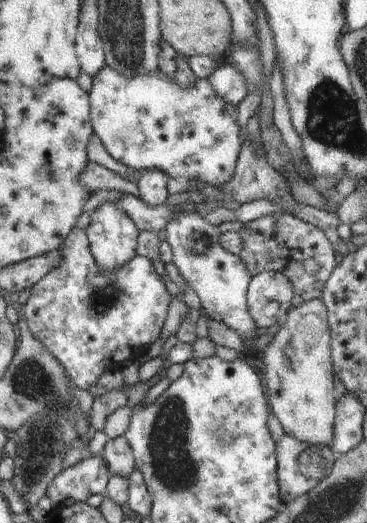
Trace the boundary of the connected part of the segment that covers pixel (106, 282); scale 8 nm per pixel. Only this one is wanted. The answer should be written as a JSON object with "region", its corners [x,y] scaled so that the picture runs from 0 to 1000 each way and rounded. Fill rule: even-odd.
{"region":[[[213,430],[191,440],[147,486],[163,491],[163,499],[82,551],[84,566],[68,579],[68,604],[87,641],[169,696],[207,738],[240,746],[281,711],[332,709],[354,692],[376,692],[384,681],[395,681],[406,658],[439,642],[469,566],[401,491],[368,488],[311,518],[275,518],[248,486],[234,442]]]}

